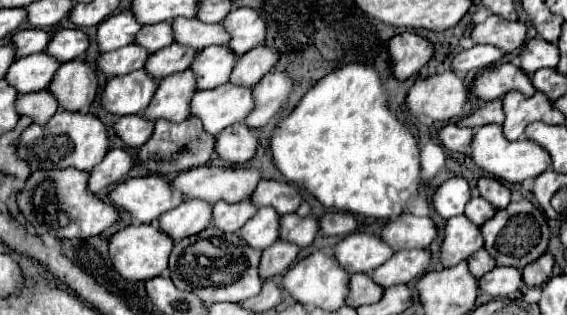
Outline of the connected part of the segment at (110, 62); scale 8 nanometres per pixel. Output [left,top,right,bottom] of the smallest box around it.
[97,44,149,76]

